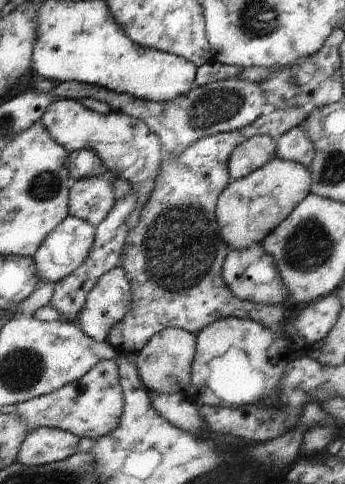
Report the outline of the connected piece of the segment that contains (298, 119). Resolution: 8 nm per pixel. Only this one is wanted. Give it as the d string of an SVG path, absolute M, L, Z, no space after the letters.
M305 107L274 110L240 130L204 136L180 154L170 158L164 155L150 198L140 210L140 220L122 247L121 267L135 299L128 314L110 328L109 345L119 353L139 353L154 334L165 328L178 327L197 334L216 320L230 317L260 322L272 332L285 330L287 306L245 301L226 286L223 264L231 248L220 236L215 210L218 197L230 184L228 159L232 150L256 135L278 138L302 124L308 113Z

